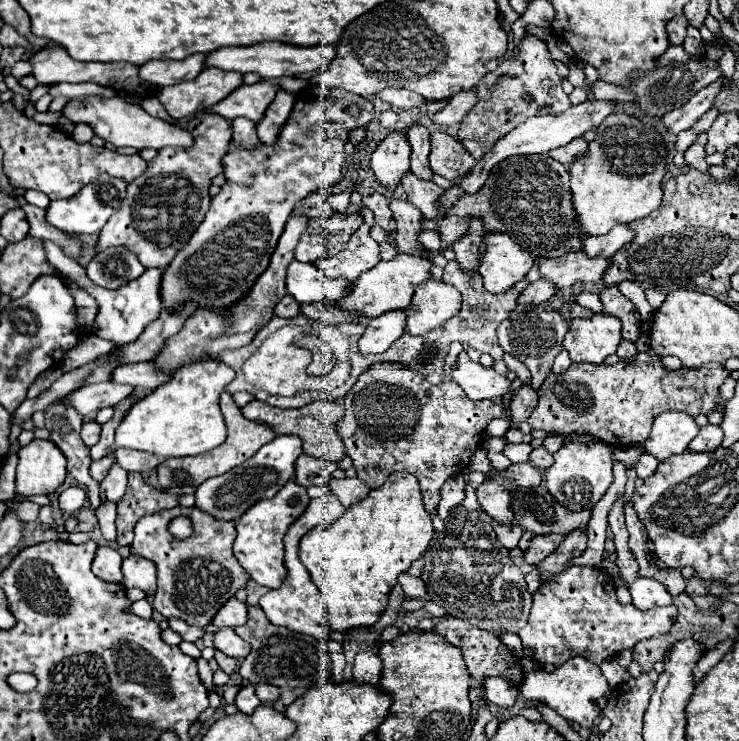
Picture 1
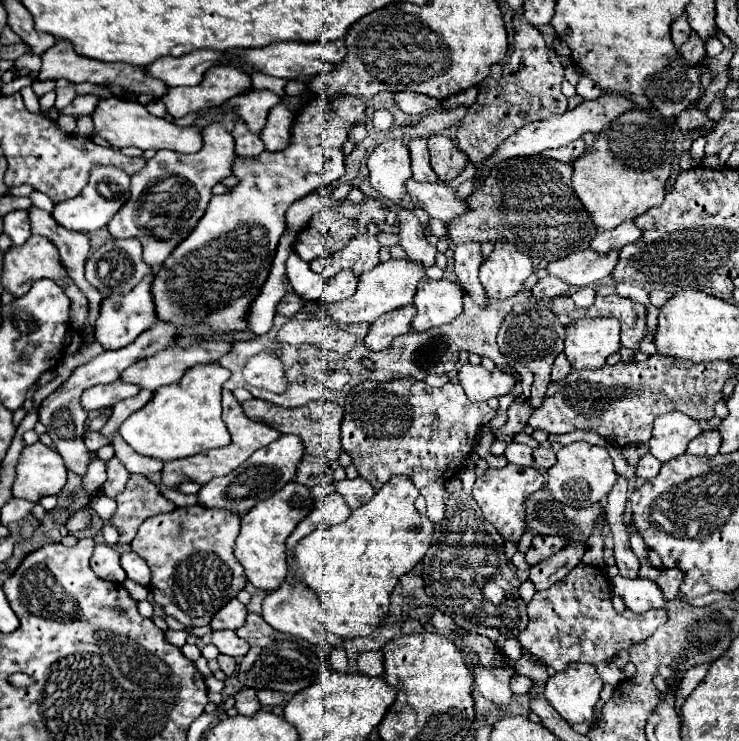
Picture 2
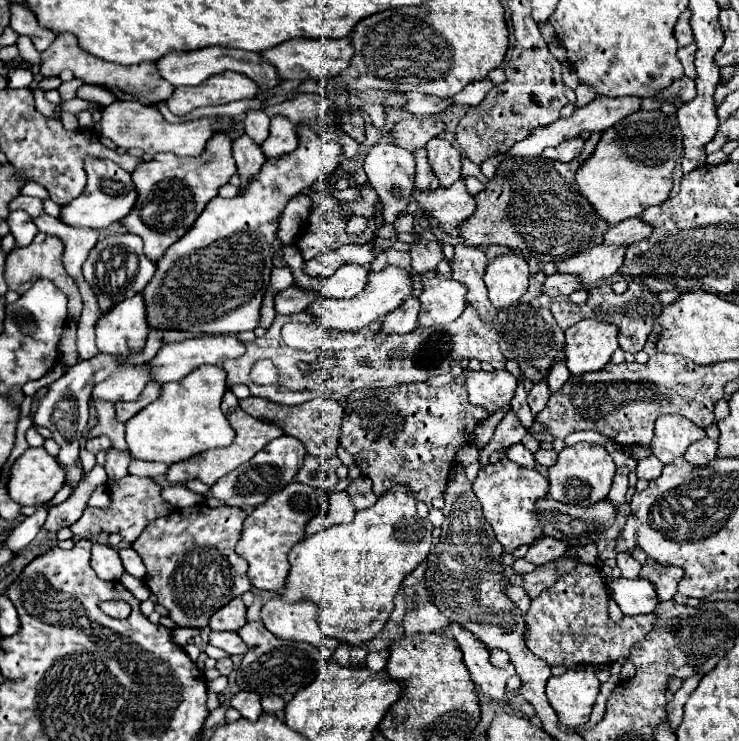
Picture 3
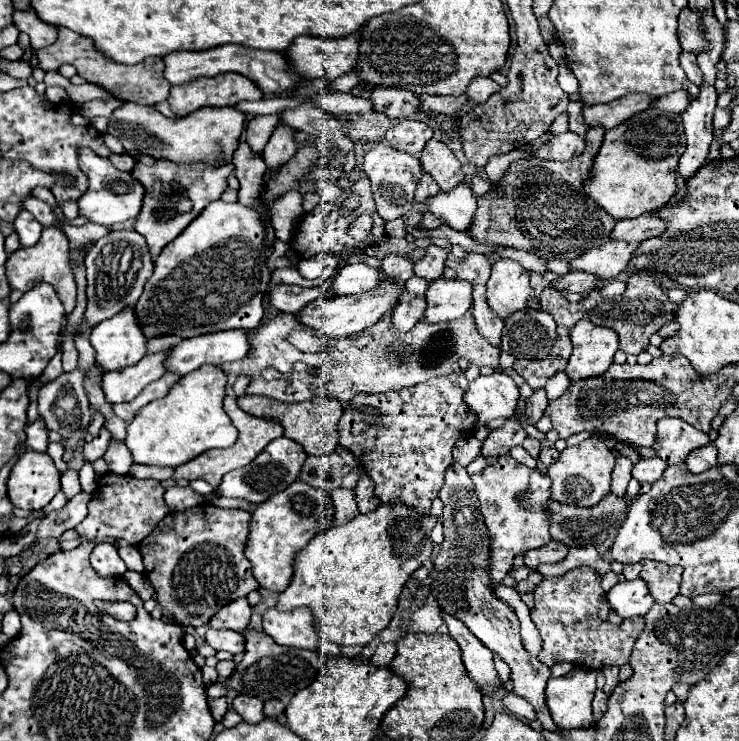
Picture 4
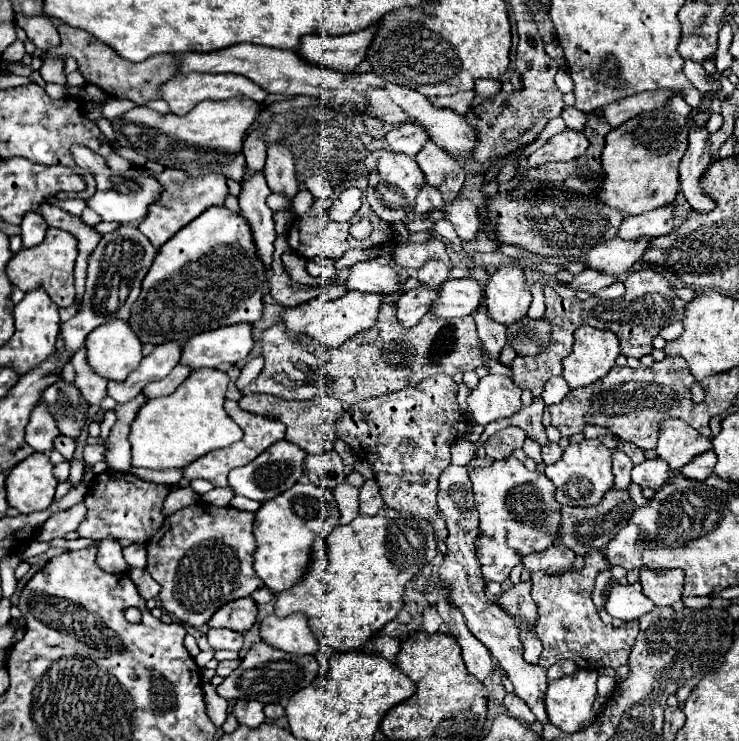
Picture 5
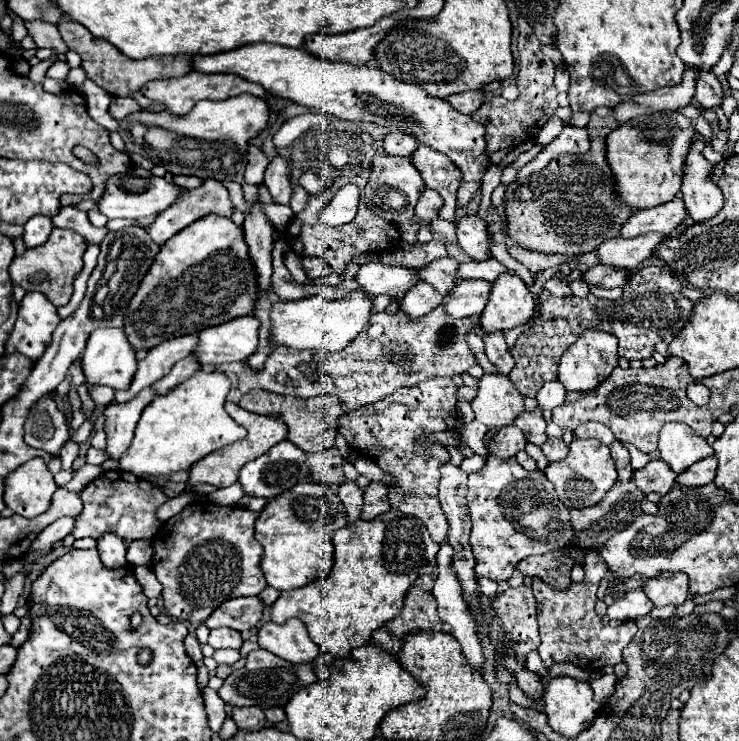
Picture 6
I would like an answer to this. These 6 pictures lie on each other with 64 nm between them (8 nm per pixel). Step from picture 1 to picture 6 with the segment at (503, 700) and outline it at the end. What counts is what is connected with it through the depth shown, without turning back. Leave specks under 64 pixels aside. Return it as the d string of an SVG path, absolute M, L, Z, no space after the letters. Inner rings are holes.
M442 542L438 554L436 554L436 560L438 560L438 578L436 578L436 582L434 582L432 594L434 594L436 602L438 602L440 618L442 618L442 622L450 622L450 626L452 626L452 636L460 642L468 664L470 664L472 668L476 668L476 670L482 670L482 666L484 666L484 662L486 662L486 658L484 658L484 654L482 654L482 644L480 644L480 640L478 640L478 636L476 636L474 622L472 622L472 616L470 616L470 612L468 612L468 606L466 606L466 602L462 600L460 582L458 582L454 570L450 568L450 562L452 562L452 546L447 542Z

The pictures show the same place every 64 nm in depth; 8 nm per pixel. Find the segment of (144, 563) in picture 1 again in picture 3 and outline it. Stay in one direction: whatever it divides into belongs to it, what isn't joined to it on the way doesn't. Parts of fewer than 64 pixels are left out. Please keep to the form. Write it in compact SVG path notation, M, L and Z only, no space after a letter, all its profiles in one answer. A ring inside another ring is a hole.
M132 548L120 550L120 558L122 558L122 564L124 564L124 568L126 568L128 574L136 576L138 580L144 580L144 578L146 578L144 562L142 562L142 558L140 558Z

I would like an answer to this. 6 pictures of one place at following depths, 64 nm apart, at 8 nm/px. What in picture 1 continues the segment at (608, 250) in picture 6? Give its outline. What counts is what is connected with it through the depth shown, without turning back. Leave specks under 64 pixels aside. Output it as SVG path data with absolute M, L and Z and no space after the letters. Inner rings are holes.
M570 252L560 258L540 258L536 266L540 276L556 288L568 288L574 284L592 284L598 282L608 268L608 258L588 258L582 252Z

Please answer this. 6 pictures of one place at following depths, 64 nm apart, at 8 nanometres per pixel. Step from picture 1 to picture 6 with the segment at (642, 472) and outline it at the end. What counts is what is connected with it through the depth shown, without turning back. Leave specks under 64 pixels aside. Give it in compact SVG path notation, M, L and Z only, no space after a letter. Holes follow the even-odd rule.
M664 460L648 462L644 468L634 470L634 478L632 478L632 482L644 494L656 492L660 496L664 496L672 488L674 480L676 480L676 474L670 470L670 466Z

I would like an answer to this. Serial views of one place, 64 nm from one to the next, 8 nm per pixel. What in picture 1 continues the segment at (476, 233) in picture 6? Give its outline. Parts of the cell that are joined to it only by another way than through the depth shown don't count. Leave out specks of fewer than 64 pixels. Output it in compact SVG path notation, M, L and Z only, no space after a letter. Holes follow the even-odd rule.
M406 172L404 180L400 180L400 184L408 196L408 202L412 202L424 214L426 220L434 220L438 216L434 202L444 192L440 186L436 186L432 180L420 180L412 172Z

